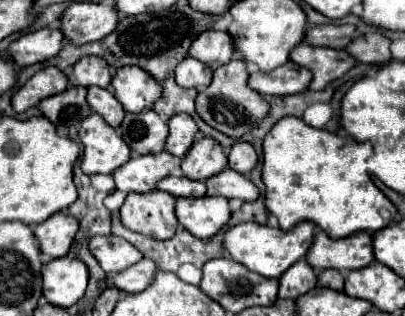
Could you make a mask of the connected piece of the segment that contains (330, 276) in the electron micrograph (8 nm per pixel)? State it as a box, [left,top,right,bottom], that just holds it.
[318,269,344,291]

